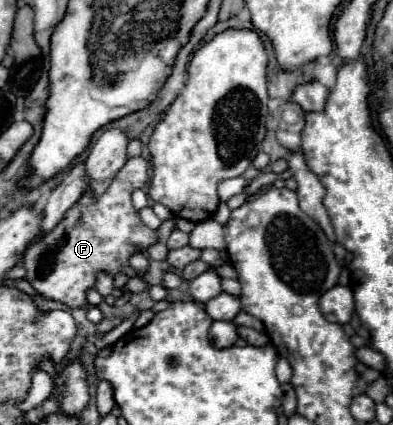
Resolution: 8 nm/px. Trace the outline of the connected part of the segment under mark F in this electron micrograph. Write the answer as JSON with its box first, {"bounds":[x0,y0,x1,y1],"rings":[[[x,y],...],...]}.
{"bounds":[23,157,157,309],"rings":[[[143,157],[129,159],[103,195],[93,197],[91,193],[85,193],[51,233],[27,249],[23,259],[23,267],[27,269],[25,279],[43,299],[64,299],[64,304],[71,309],[84,308],[87,307],[85,291],[93,287],[97,271],[115,275],[119,269],[123,269],[129,277],[137,275],[129,267],[129,257],[137,251],[145,251],[157,241],[157,233],[141,223],[137,211],[131,205],[131,193],[135,189],[147,187],[147,181],[147,161]]]}

